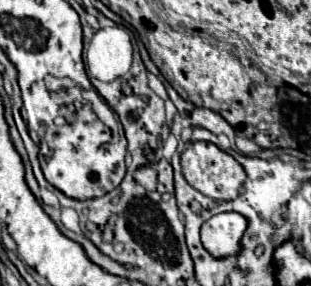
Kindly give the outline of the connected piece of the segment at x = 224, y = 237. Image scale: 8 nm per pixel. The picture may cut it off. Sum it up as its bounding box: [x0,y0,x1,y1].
[202,213,246,255]

